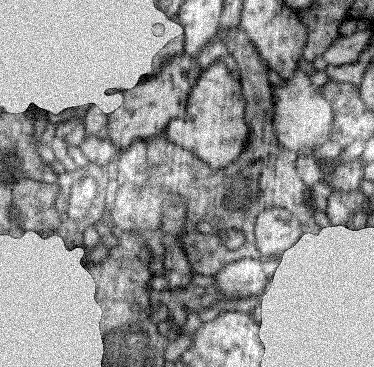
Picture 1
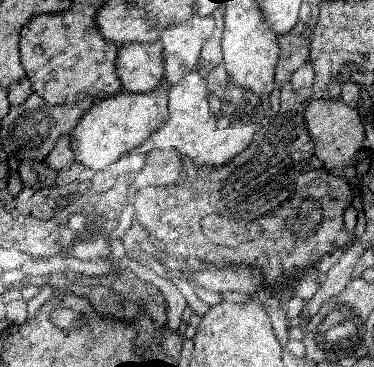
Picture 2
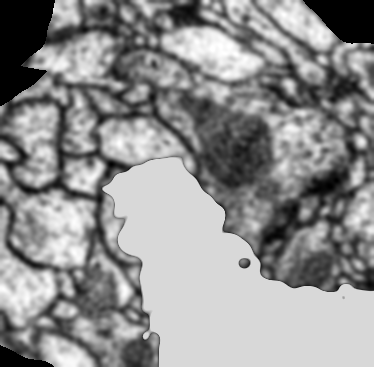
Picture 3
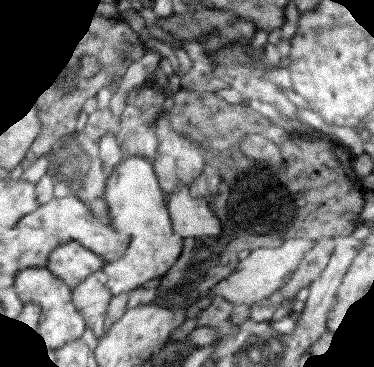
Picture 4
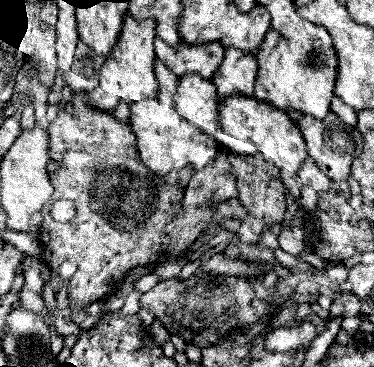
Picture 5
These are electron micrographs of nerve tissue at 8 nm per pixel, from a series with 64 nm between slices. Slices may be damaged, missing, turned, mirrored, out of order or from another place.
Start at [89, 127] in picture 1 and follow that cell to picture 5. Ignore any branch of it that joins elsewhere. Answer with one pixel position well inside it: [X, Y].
[310, 176]

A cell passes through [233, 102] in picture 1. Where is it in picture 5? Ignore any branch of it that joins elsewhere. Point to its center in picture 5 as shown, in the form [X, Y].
[166, 144]

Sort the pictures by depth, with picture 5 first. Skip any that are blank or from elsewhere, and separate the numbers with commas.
5, 3, 4, 2, 1

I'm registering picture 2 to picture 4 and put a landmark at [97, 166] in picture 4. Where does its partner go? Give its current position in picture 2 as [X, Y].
[52, 146]

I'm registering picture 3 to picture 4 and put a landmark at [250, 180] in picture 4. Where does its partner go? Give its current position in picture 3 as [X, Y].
[244, 174]

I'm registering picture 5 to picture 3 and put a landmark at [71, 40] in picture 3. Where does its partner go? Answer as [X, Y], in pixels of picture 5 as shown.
[112, 49]

